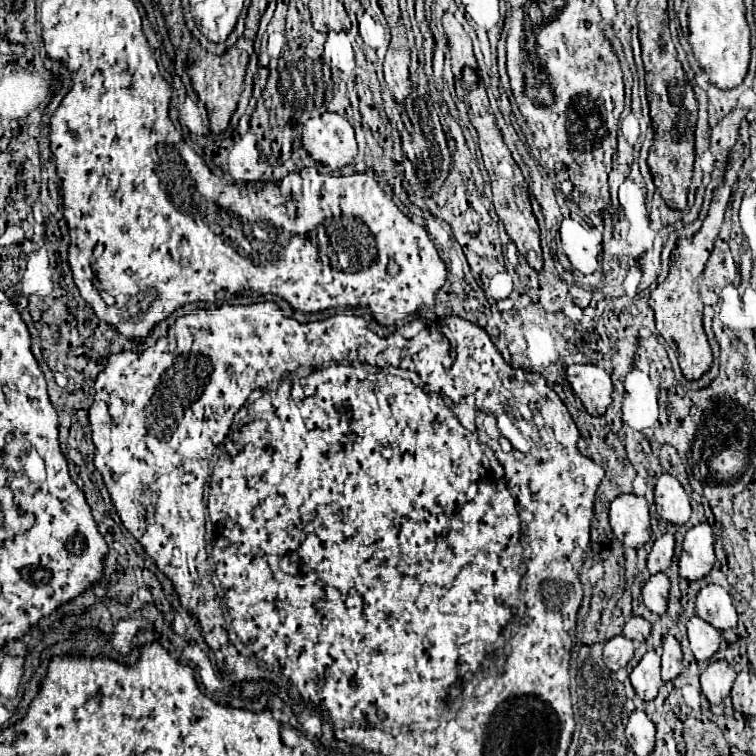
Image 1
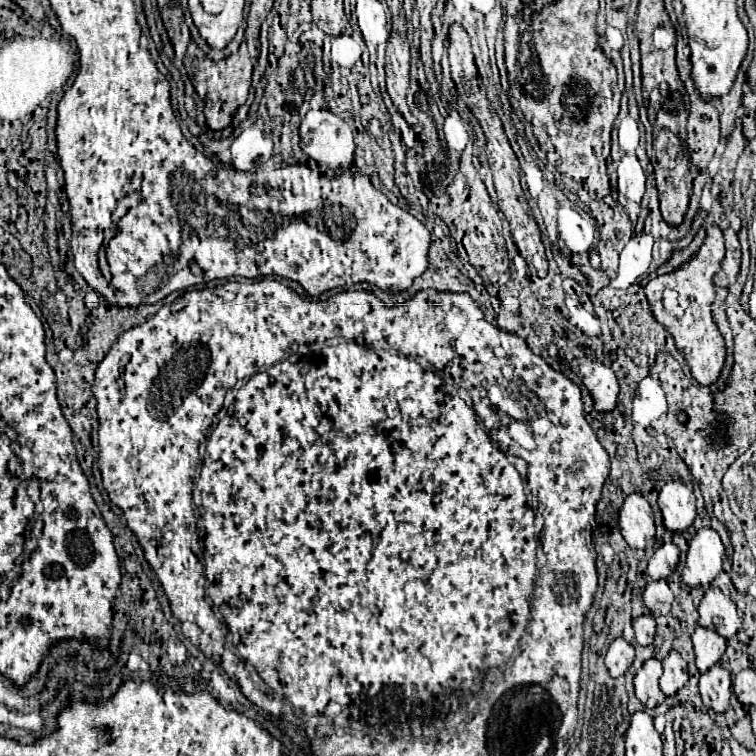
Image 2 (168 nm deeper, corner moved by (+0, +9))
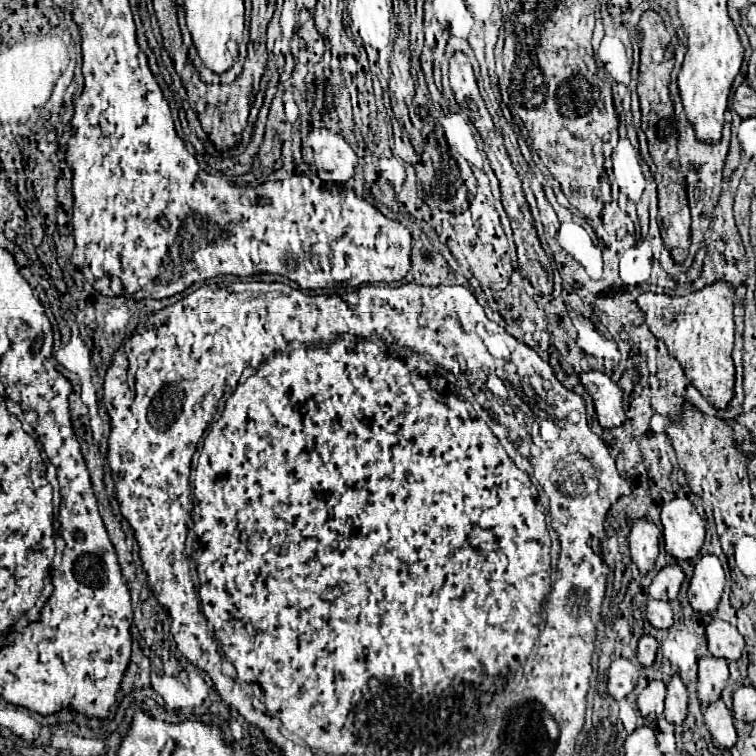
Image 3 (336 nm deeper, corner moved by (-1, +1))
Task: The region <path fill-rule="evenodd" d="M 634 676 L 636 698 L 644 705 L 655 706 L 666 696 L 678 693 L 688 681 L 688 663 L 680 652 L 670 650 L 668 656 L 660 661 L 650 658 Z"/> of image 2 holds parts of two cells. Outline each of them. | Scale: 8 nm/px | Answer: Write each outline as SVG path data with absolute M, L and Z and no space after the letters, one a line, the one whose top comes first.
M670 650L668 656L661 662L663 674L659 681L660 689L665 697L671 697L678 693L688 681L688 663L676 650Z
M650 658L643 662L642 667L634 676L634 689L636 698L644 705L655 706L663 702L665 694L660 689L659 681L663 674L662 662Z

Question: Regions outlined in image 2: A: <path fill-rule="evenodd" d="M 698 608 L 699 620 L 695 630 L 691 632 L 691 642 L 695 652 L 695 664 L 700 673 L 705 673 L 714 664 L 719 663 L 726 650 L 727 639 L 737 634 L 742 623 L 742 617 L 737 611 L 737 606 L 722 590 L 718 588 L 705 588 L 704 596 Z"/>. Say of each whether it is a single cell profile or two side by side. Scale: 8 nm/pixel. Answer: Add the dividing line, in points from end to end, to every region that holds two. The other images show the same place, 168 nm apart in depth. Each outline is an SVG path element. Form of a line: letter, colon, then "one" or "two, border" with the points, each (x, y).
A: two, border (697, 625), (704, 625), (715, 629), (726, 639)

